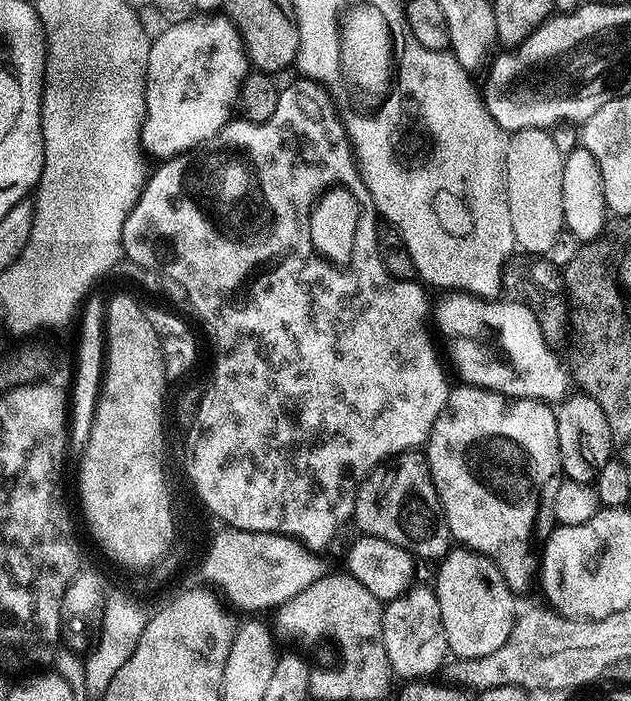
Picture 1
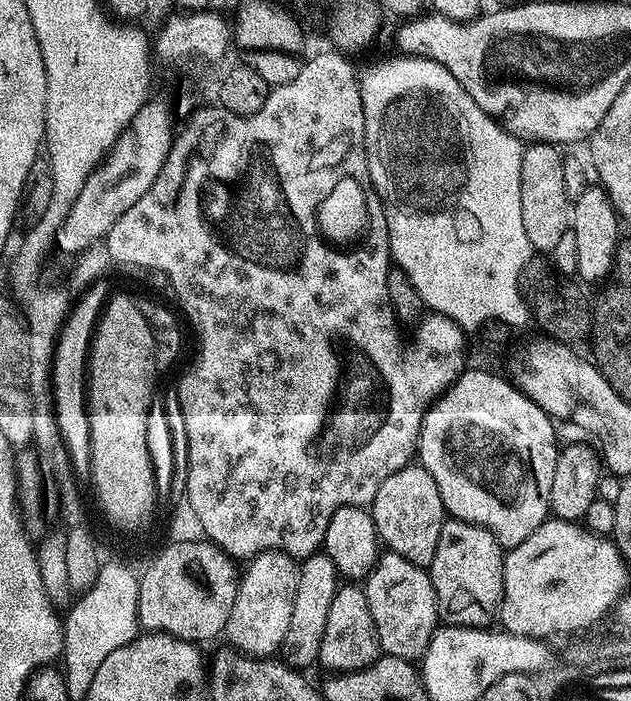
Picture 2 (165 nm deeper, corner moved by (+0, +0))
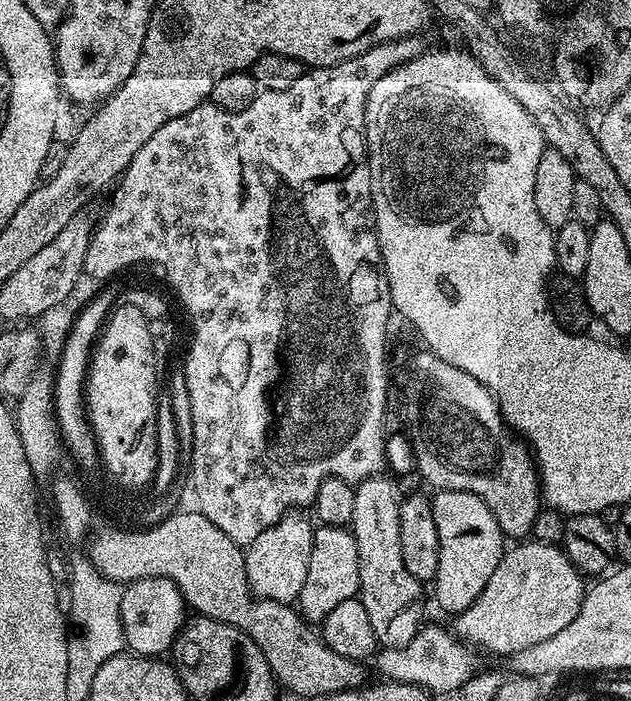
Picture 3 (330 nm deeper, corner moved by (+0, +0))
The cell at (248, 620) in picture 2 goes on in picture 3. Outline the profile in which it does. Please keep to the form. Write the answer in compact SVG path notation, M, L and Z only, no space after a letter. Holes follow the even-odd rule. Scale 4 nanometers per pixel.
M304 514L284 516L274 526L262 530L262 534L247 545L244 552L246 578L248 587L259 599L292 602L299 597L302 582L306 582L306 566L310 566L314 524L309 520Z

